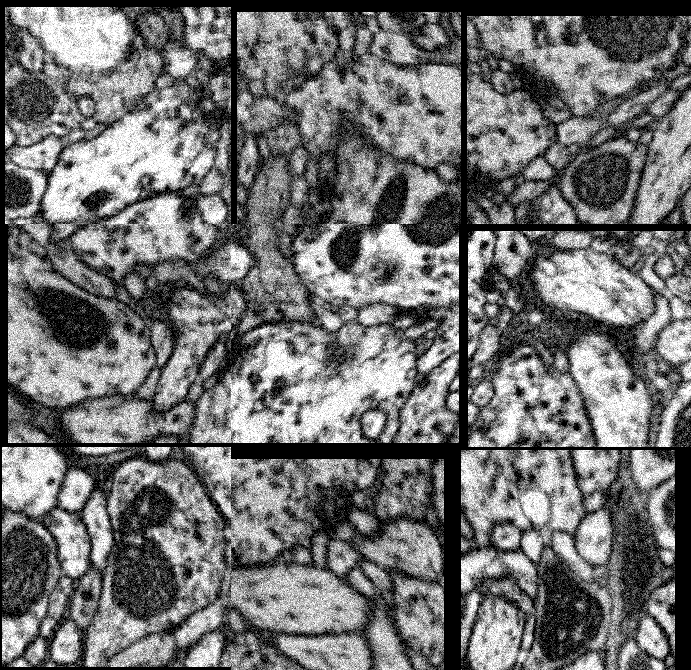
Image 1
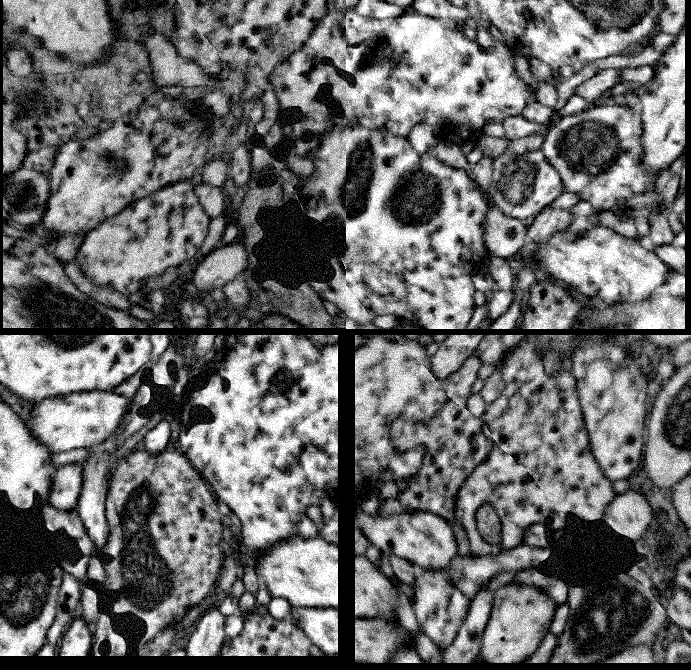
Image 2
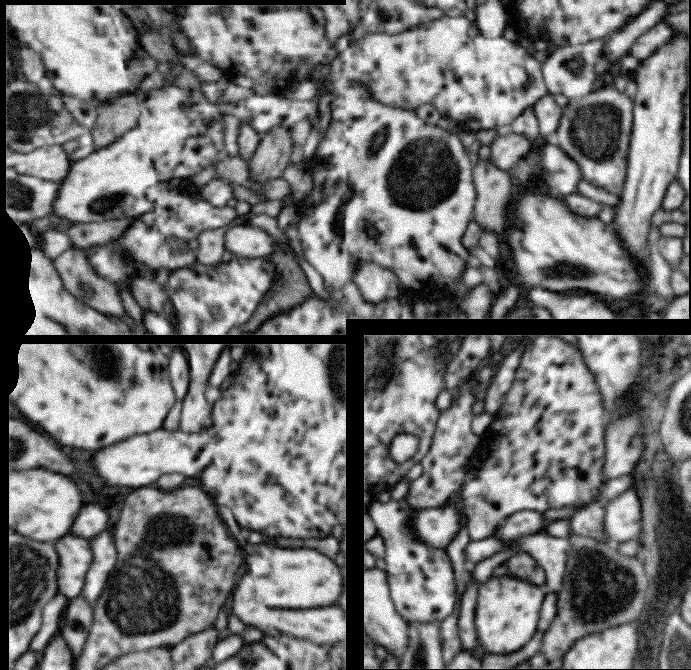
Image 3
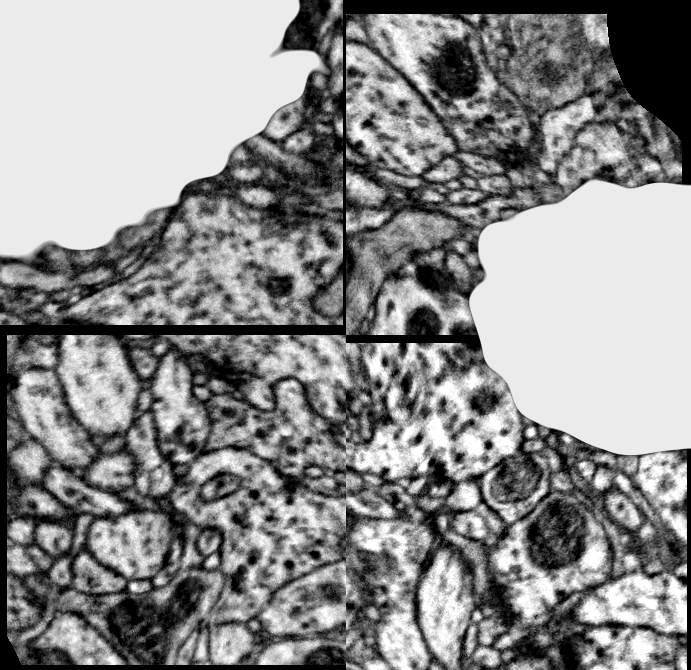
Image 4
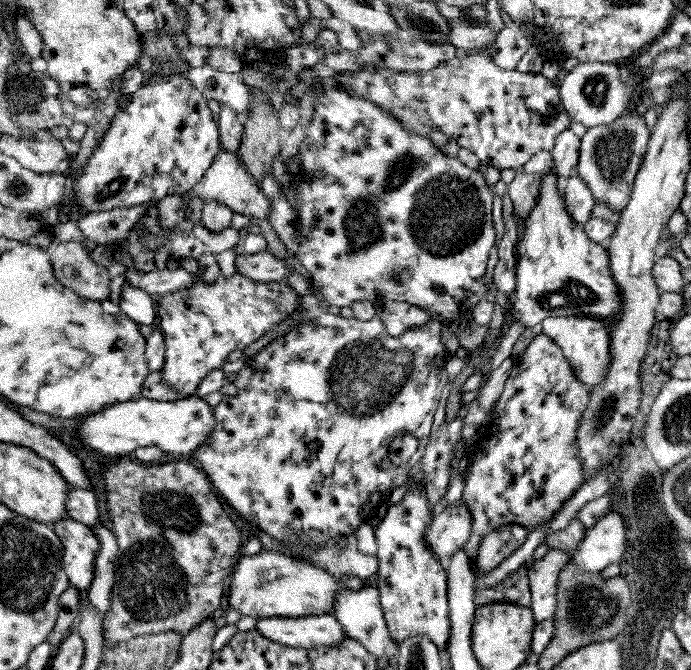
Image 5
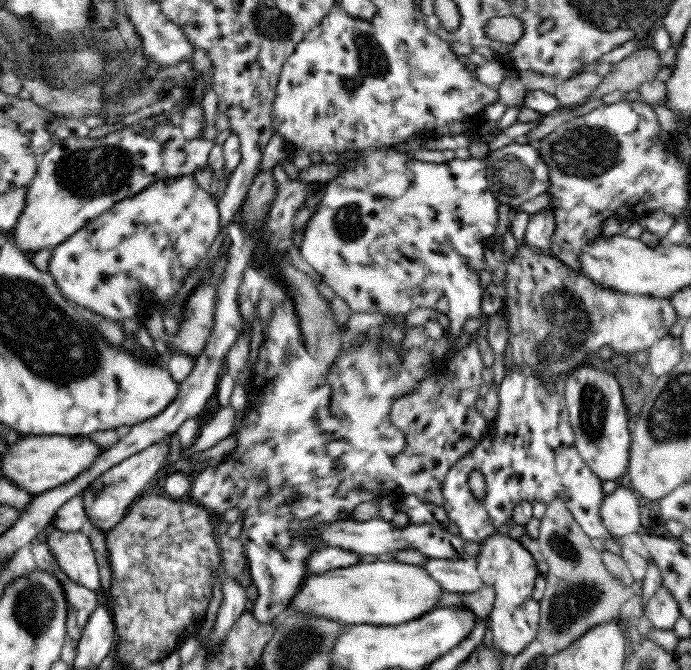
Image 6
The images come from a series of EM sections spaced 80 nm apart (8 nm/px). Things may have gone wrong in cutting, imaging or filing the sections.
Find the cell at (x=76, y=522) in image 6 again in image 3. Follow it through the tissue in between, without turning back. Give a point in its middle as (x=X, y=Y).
(x=90, y=522)

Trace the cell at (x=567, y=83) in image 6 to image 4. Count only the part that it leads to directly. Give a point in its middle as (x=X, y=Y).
(x=618, y=506)

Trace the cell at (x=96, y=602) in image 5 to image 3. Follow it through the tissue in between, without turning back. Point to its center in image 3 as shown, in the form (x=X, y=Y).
(x=104, y=560)

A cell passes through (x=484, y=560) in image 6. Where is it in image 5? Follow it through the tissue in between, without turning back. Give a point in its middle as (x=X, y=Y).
(x=501, y=634)

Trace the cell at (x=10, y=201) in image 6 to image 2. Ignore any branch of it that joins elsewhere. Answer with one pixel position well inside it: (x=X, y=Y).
(x=22, y=196)

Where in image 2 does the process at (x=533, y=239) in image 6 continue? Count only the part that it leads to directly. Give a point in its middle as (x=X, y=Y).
(x=549, y=221)

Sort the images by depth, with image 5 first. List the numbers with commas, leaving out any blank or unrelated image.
5, 3, 1, 2, 4, 6

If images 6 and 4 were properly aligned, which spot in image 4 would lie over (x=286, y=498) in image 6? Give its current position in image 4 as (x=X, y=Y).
(x=196, y=291)

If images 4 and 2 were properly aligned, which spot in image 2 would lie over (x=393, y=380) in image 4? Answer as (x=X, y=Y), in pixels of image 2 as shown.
(x=369, y=293)

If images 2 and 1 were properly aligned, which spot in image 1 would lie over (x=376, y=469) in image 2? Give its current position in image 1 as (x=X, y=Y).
(x=338, y=476)

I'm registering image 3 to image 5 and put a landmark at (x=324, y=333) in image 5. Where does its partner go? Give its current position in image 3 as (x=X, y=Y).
(x=314, y=312)

